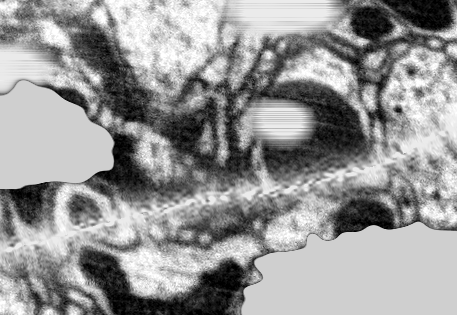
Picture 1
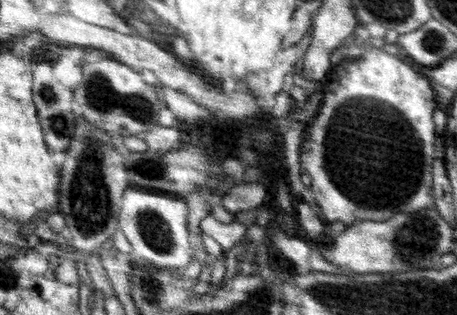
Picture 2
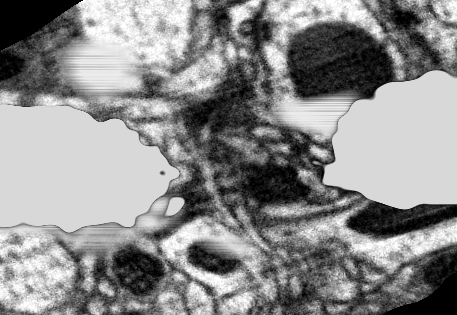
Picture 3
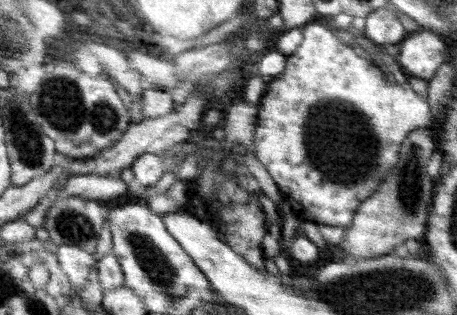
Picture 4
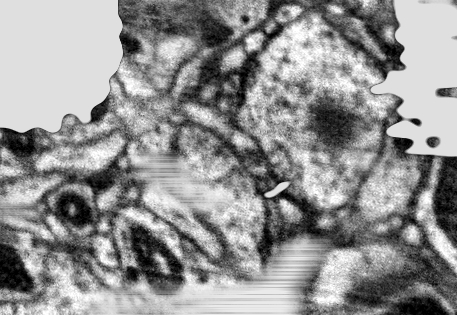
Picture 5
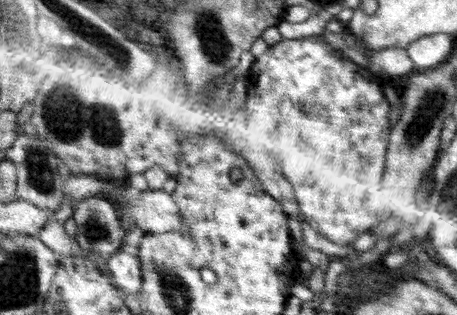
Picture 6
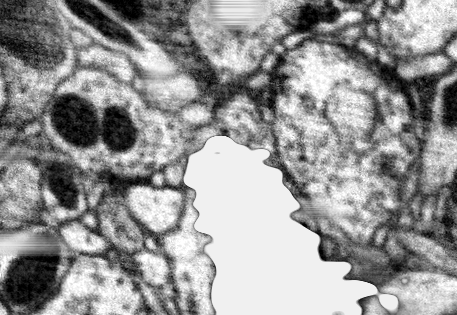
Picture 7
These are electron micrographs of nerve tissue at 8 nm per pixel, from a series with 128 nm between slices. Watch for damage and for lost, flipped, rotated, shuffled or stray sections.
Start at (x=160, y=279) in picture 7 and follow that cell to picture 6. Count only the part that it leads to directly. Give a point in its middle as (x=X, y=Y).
(x=124, y=268)

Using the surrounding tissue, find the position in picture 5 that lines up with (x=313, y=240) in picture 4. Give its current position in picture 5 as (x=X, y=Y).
(x=304, y=220)

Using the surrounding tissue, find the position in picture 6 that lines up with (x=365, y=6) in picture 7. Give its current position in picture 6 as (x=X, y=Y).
(x=337, y=7)

